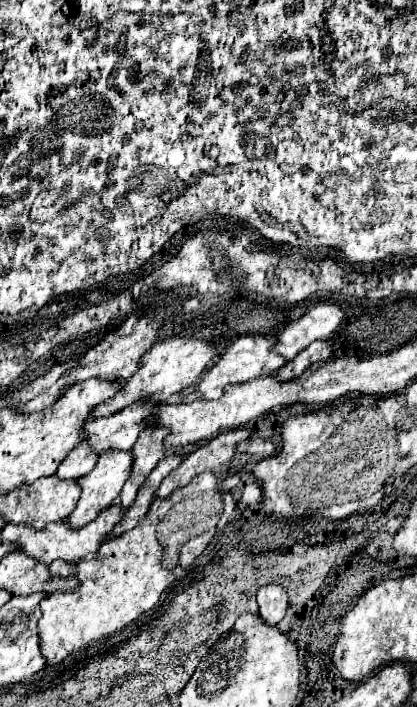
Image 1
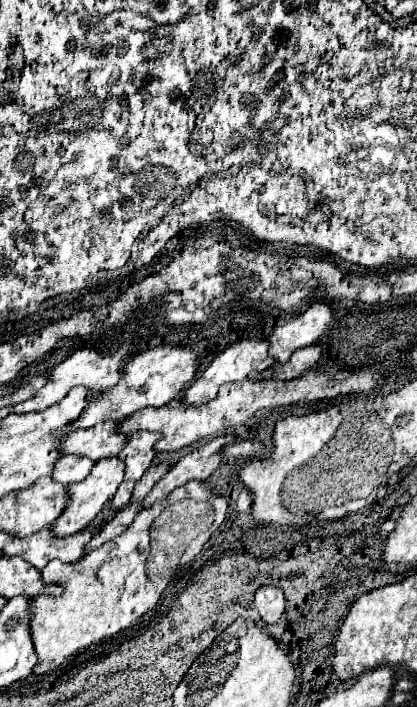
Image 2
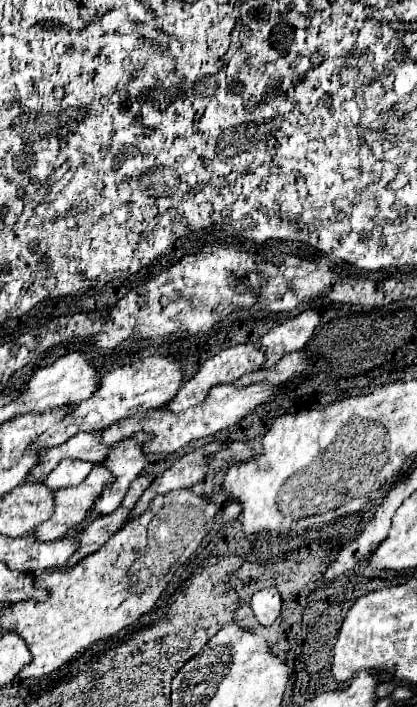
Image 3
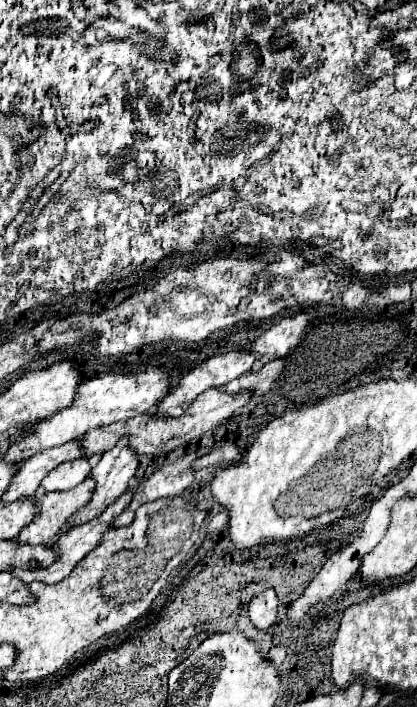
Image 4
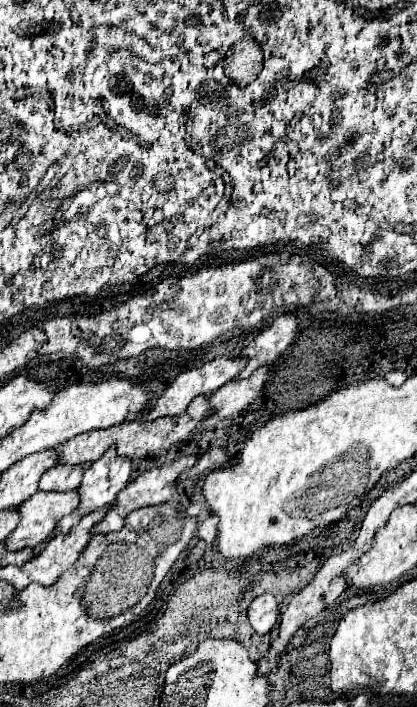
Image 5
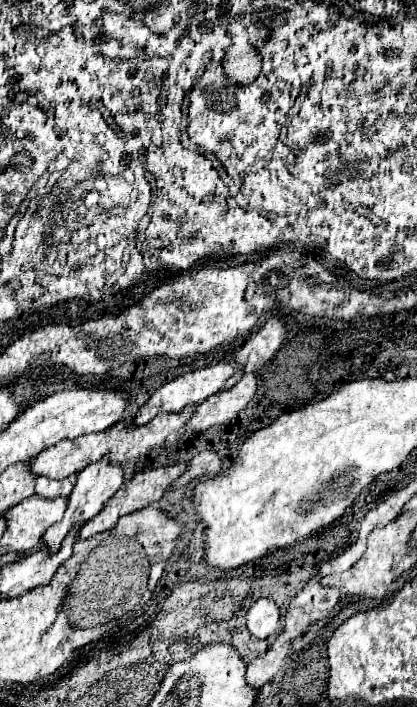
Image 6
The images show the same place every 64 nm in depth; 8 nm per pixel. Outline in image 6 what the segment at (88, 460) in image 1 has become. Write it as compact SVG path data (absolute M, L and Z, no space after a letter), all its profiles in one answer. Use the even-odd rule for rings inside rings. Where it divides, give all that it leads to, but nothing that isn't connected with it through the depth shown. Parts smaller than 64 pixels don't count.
M76 474L66 476L66 478L48 478L48 476L40 476L36 480L36 494L44 496L44 498L52 498L52 496L68 496L72 492L76 484Z

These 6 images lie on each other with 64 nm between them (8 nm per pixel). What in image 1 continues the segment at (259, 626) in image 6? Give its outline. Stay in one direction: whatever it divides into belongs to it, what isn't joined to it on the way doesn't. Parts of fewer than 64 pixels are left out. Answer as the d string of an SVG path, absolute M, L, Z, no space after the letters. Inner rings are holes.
M278 584L260 586L258 588L258 606L260 606L260 616L268 624L278 624L288 610L288 594Z

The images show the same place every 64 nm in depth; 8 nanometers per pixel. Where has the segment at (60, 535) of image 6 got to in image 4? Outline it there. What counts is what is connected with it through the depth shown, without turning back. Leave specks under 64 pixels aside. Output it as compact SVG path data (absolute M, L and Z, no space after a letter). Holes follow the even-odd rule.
M120 440L112 450L104 452L100 462L90 472L90 476L96 480L96 492L92 500L70 520L70 524L84 524L100 516L112 502L120 498L120 494L126 492L136 468L138 454L126 444L126 440Z

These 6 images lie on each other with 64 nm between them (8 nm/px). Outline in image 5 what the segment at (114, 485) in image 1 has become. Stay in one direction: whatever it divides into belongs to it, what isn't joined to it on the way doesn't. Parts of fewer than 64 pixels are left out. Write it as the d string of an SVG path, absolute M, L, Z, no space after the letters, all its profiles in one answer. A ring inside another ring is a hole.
M78 490L70 492L36 492L24 504L20 504L20 524L8 536L6 546L12 550L42 546L62 516L76 510L80 504Z

